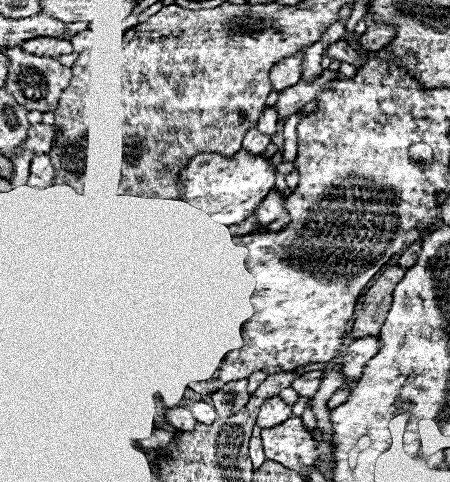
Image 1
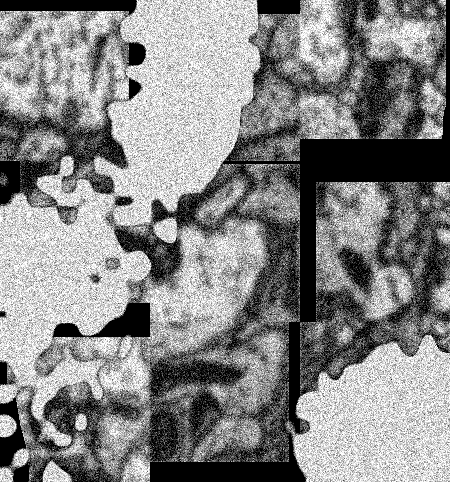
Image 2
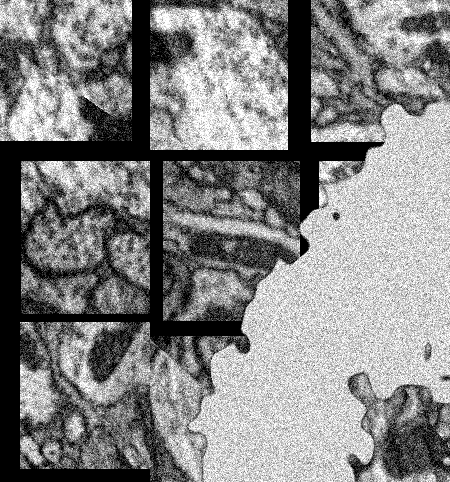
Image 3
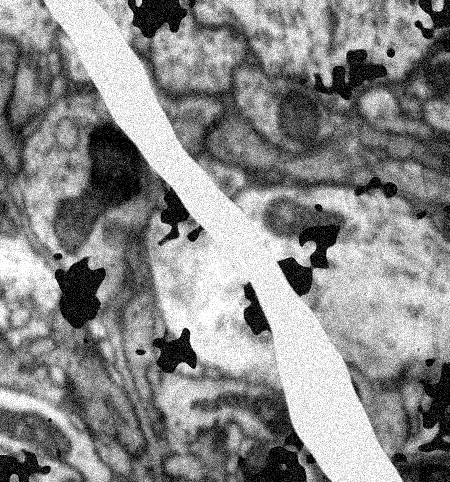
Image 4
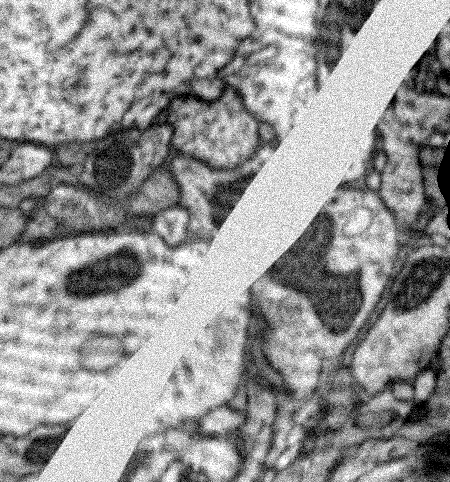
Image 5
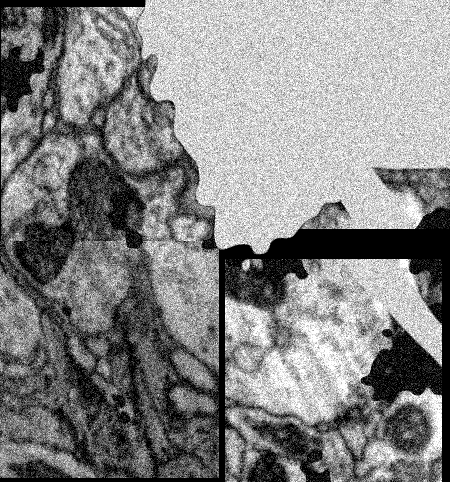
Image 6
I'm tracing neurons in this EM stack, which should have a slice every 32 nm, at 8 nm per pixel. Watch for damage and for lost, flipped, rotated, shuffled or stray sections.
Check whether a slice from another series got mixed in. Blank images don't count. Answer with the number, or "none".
1

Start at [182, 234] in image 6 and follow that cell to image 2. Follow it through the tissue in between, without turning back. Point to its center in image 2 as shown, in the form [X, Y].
[213, 208]

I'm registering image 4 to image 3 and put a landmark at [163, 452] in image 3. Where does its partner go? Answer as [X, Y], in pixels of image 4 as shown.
[158, 312]

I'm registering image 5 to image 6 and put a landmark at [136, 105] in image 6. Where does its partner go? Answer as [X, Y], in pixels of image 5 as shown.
[223, 112]

